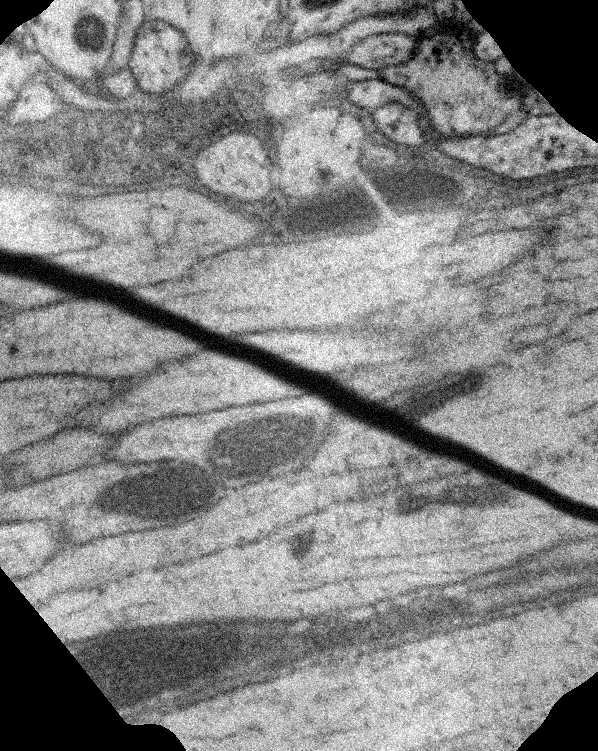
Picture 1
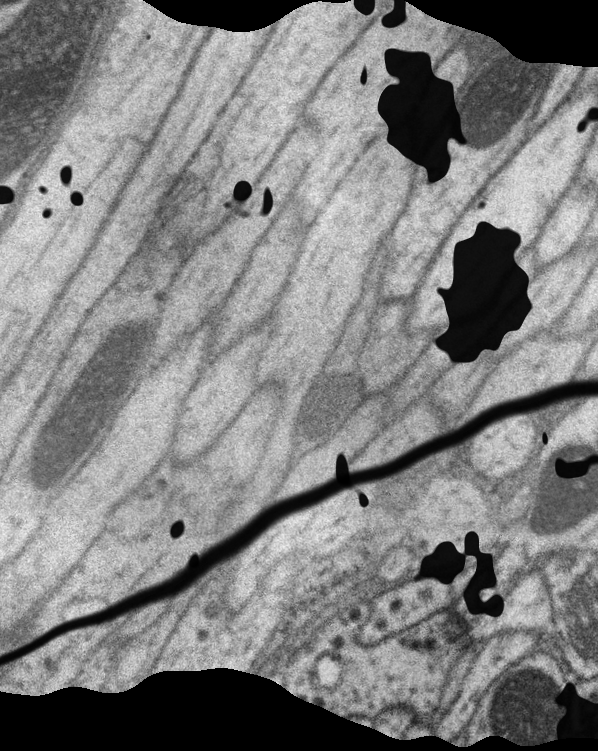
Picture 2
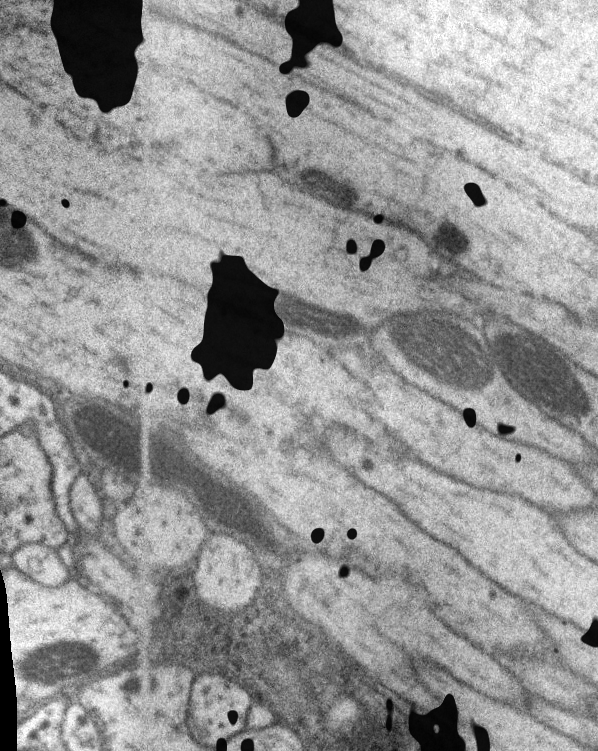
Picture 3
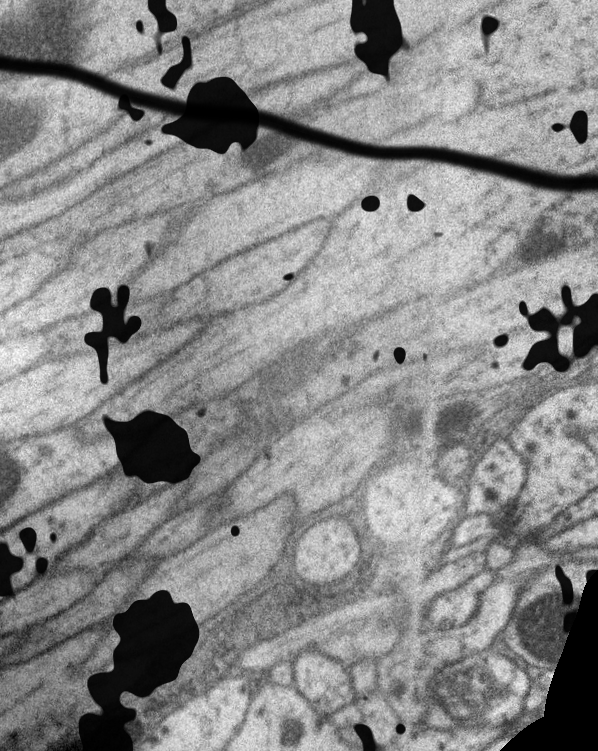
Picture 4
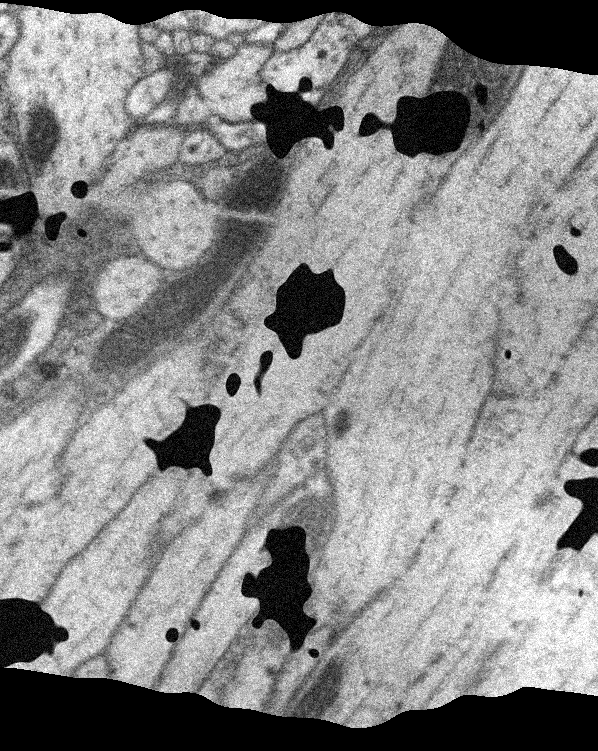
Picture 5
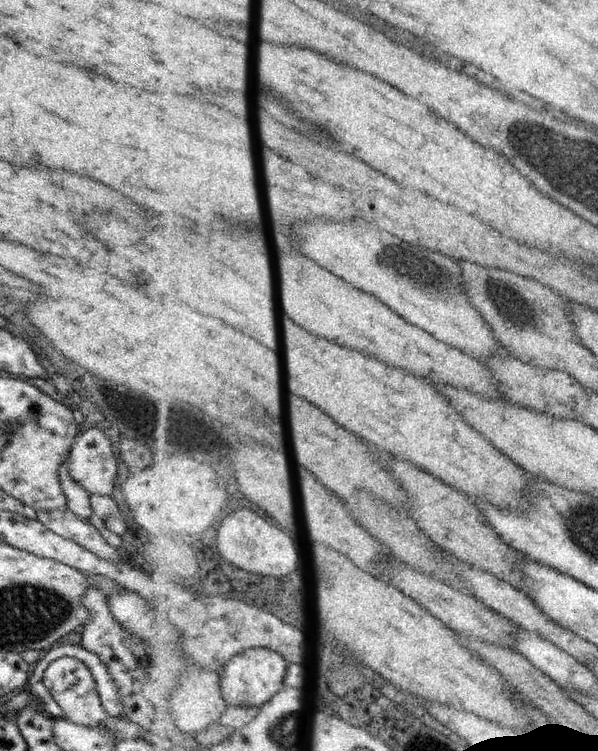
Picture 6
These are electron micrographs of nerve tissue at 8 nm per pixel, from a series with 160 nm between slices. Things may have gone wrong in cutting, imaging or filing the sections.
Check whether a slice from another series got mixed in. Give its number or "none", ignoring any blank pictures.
none

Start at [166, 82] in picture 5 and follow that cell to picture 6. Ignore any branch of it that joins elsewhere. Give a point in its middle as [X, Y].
[64, 523]

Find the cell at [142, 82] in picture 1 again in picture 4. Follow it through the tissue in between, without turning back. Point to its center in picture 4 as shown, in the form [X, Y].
[323, 681]

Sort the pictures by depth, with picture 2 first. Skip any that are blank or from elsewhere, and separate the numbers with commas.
2, 4, 6, 1, 3, 5

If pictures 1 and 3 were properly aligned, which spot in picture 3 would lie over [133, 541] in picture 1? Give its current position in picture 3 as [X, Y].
[576, 351]

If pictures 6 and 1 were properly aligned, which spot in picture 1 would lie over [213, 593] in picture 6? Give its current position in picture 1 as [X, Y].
[221, 96]

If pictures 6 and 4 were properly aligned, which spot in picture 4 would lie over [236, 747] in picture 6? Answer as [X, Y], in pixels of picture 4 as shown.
[339, 742]

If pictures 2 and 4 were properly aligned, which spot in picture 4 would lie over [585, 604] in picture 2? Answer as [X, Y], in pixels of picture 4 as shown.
[469, 671]

